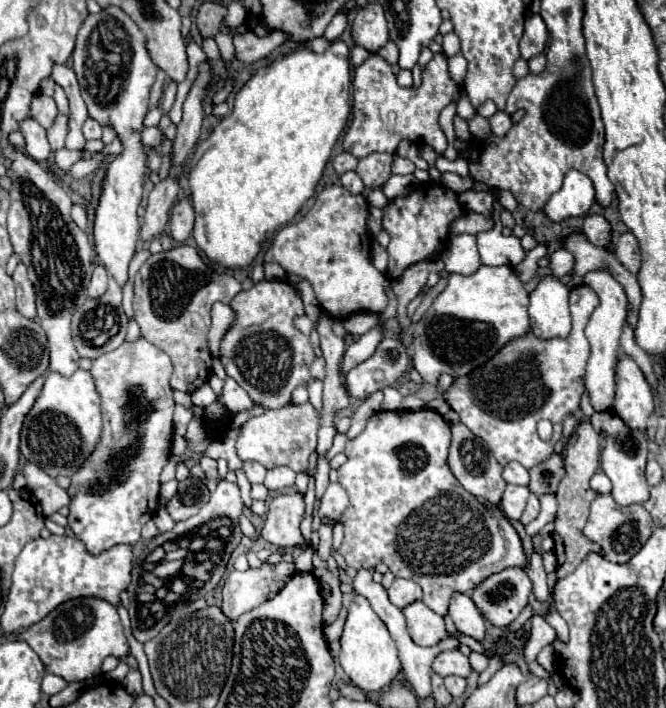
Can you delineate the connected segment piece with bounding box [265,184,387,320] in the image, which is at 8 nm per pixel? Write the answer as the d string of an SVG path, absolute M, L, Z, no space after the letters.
M325 186L313 204L313 208L295 224L283 226L271 248L265 252L265 262L277 262L287 274L299 276L313 286L315 298L319 300L321 310L333 320L345 320L355 312L383 312L387 306L387 280L371 262L371 234L367 230L367 200L359 194L353 196L343 186Z

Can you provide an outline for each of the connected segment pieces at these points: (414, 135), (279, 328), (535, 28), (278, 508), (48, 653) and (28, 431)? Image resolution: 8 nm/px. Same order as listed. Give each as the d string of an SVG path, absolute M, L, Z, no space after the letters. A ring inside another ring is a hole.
M371 54L359 68L355 68L353 76L353 120L343 138L343 150L353 154L357 160L373 154L373 152L395 152L401 140L411 140L415 144L429 144L437 154L443 154L447 148L447 138L439 128L439 112L451 102L459 98L459 86L449 78L447 58L443 54L435 54L433 60L423 68L423 84L421 88L401 88L395 80L391 64Z
M261 280L251 290L239 292L229 306L237 318L221 340L221 362L227 376L231 376L255 404L267 410L287 406L293 390L311 380L309 368L315 360L309 336L293 326L295 316L303 314L301 298L295 296L295 290L287 282Z
M533 14L525 20L525 32L519 42L519 52L523 60L529 60L535 54L541 54L545 50L545 44L549 40L549 32L545 28L545 22L539 14Z
M299 492L279 494L271 498L261 536L275 546L287 546L287 548L303 546L305 540L299 532L303 512L305 512L305 502Z
M75 598L65 602L47 618L19 634L19 640L27 640L43 660L47 672L63 676L67 682L91 680L101 670L107 656L123 658L129 654L129 644L117 610L99 598Z
M85 370L73 376L49 372L41 396L25 418L21 430L21 454L49 476L71 476L93 452L101 434L101 408L93 378Z

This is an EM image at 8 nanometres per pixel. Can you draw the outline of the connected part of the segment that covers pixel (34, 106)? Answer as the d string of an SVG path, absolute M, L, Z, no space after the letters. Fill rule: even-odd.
M37 96L31 100L31 116L43 126L51 128L57 118L57 106L51 96Z

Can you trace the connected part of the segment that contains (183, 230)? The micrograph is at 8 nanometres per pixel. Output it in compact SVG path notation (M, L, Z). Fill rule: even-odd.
M179 200L173 210L171 210L171 220L169 220L169 230L175 242L185 242L193 230L195 224L195 210L189 200Z

